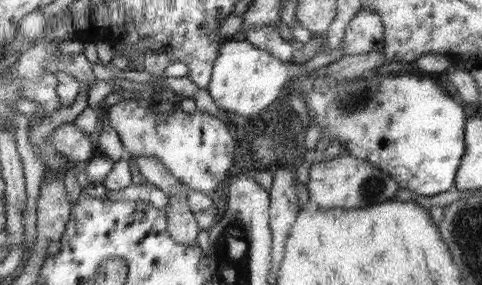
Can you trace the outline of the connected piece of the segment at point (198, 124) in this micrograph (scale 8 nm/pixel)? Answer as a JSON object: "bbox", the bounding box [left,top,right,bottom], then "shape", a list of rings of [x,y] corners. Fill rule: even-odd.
{"bbox":[107,99,235,196],"shape":[[[123,99],[112,105],[107,110],[109,123],[118,133],[124,149],[132,158],[154,158],[157,159],[171,175],[179,178],[191,190],[202,192],[204,195],[213,196],[219,187],[219,183],[229,173],[229,167],[233,165],[235,151],[235,137],[231,135],[225,121],[219,117],[213,117],[207,113],[195,110],[187,113],[181,110],[169,112],[167,116],[155,114],[153,103],[149,100]]]}

